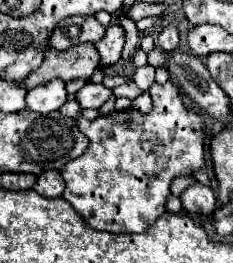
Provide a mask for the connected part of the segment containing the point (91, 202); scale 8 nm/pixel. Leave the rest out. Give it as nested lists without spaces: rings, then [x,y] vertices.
[[[166,81],[164,85],[154,83],[148,89],[148,93],[152,97],[150,113],[140,113],[138,109],[126,109],[96,117],[94,121],[88,121],[82,115],[76,119],[80,131],[90,139],[90,147],[76,161],[70,161],[68,165],[62,167],[60,173],[66,181],[62,197],[94,229],[110,233],[146,231],[160,215],[168,211],[166,201],[170,197],[170,183],[180,175],[194,175],[194,171],[202,171],[206,165],[204,115],[194,109],[188,109],[182,103],[182,93],[180,89],[176,89],[172,81]]]

